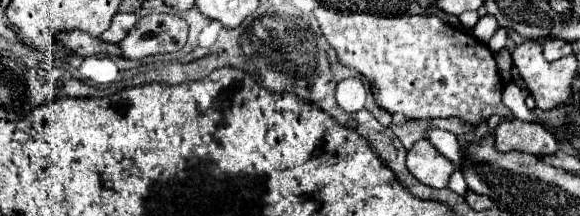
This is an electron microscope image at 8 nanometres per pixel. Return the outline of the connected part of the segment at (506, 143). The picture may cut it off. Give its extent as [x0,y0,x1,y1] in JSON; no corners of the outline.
[494,121,558,155]

